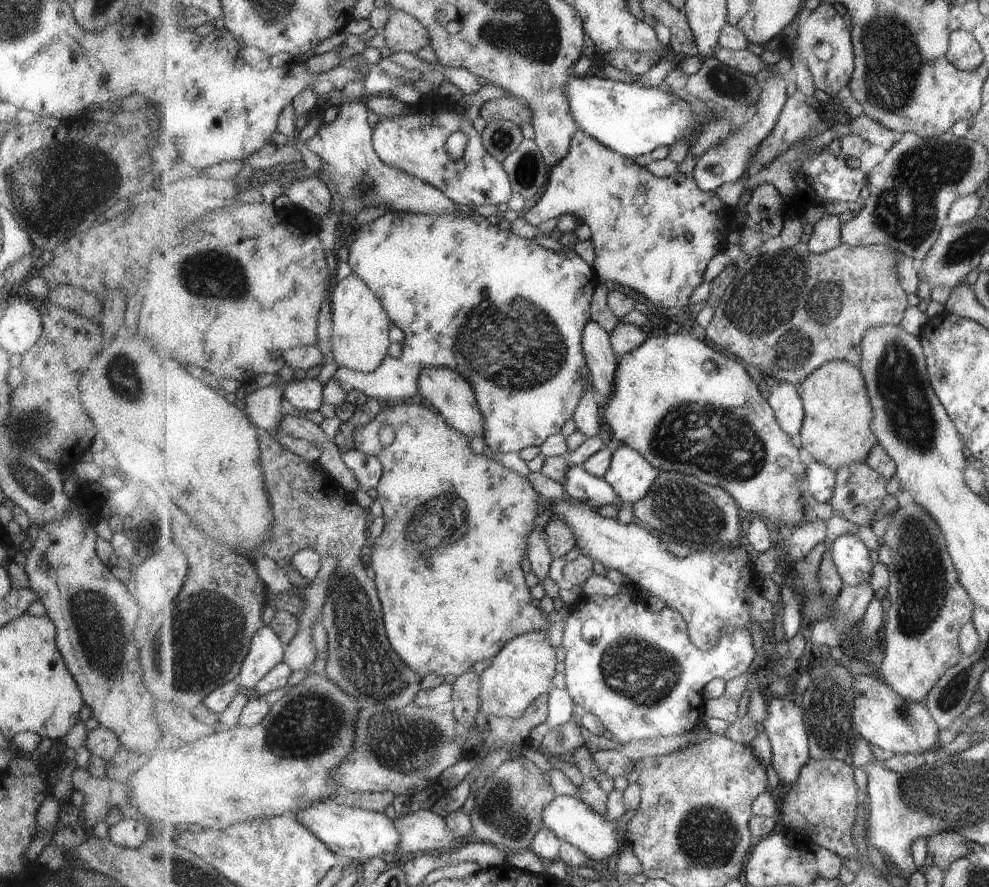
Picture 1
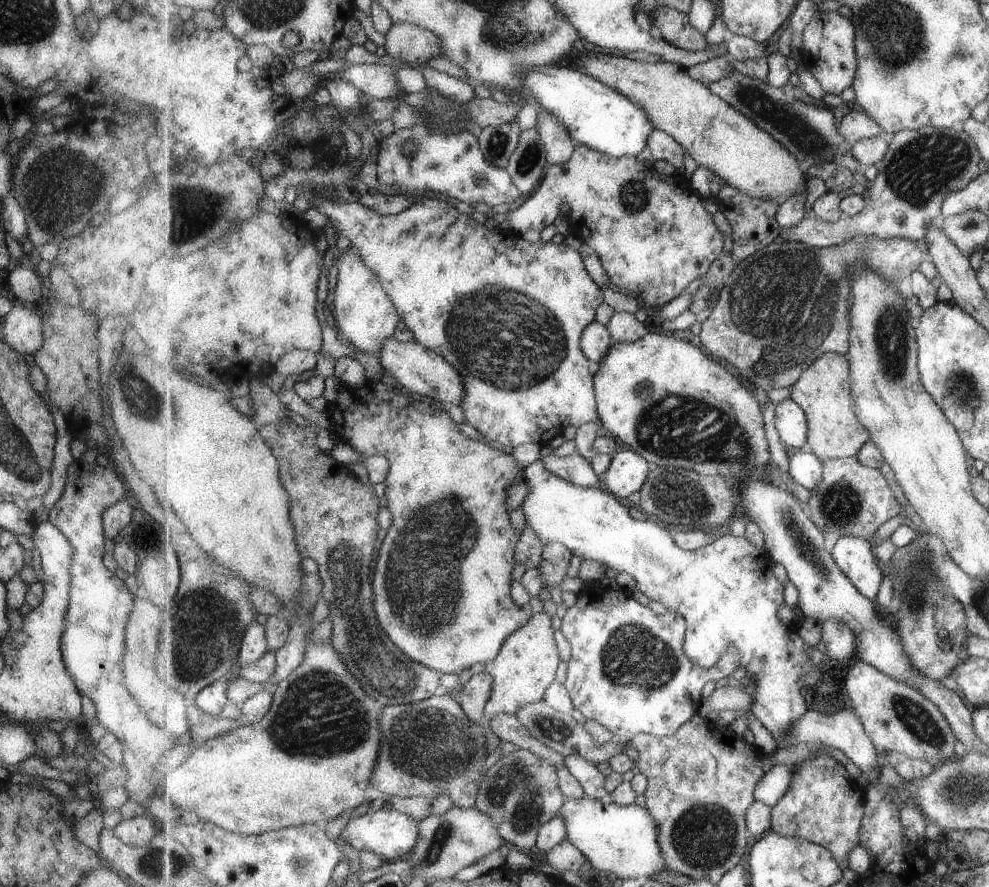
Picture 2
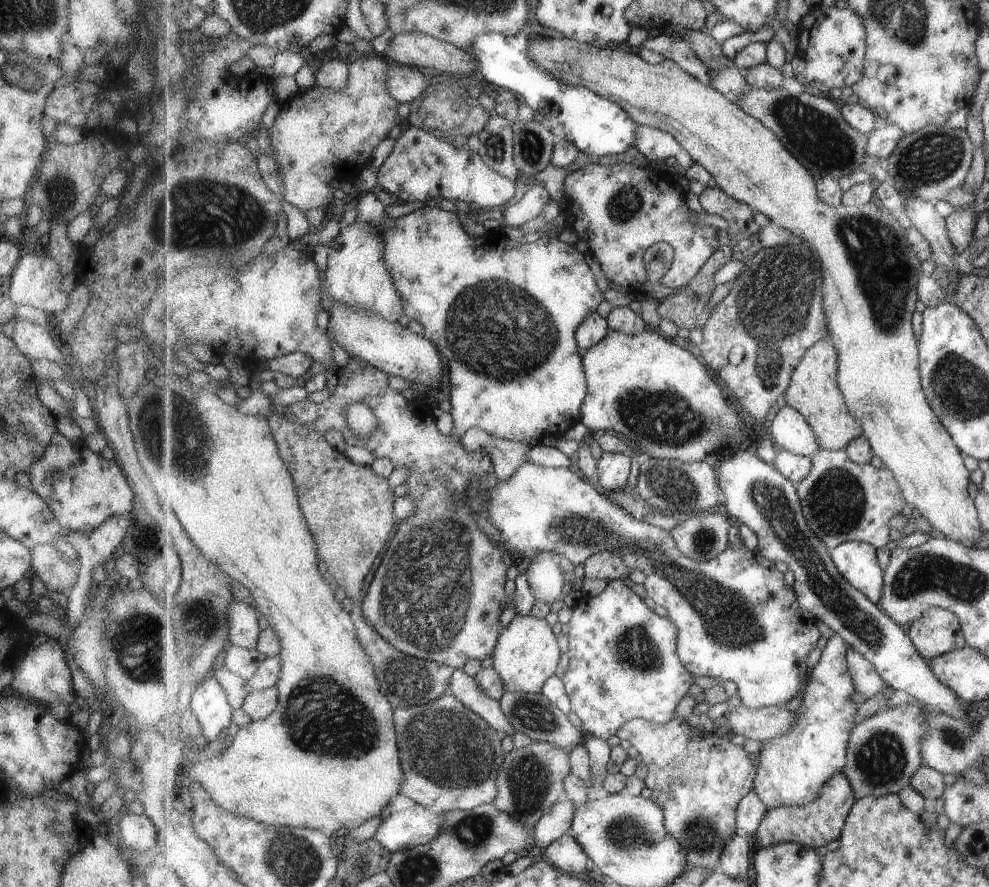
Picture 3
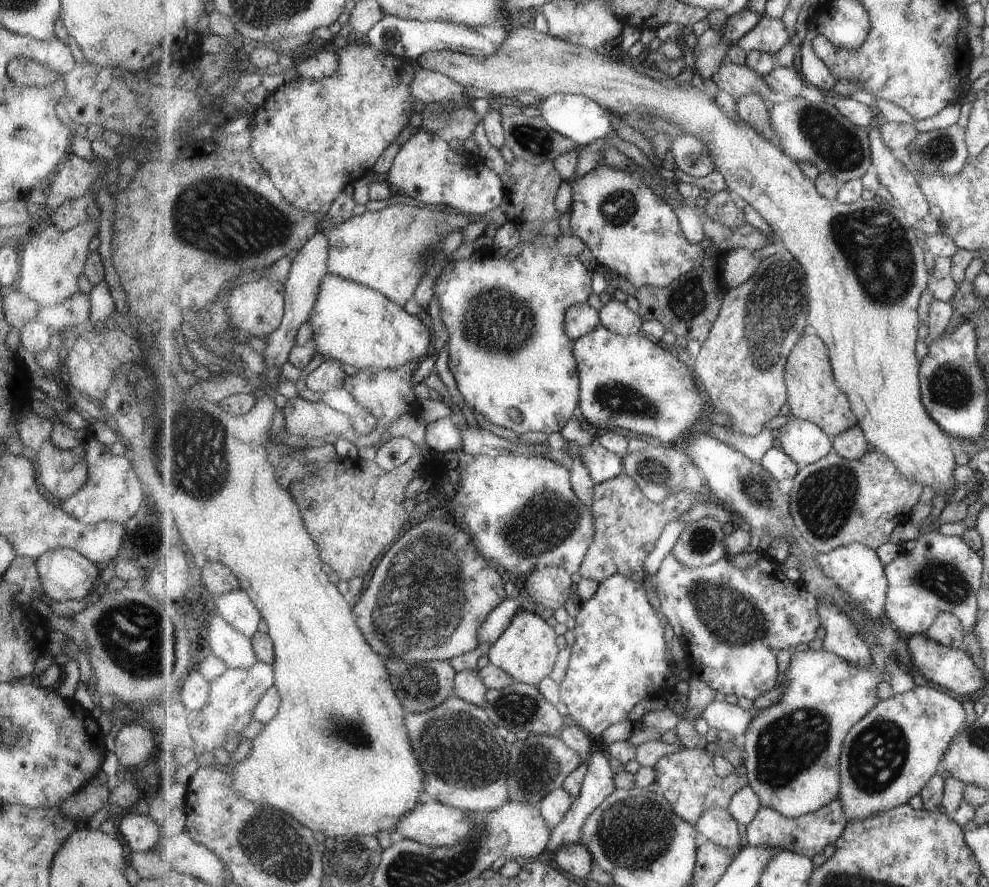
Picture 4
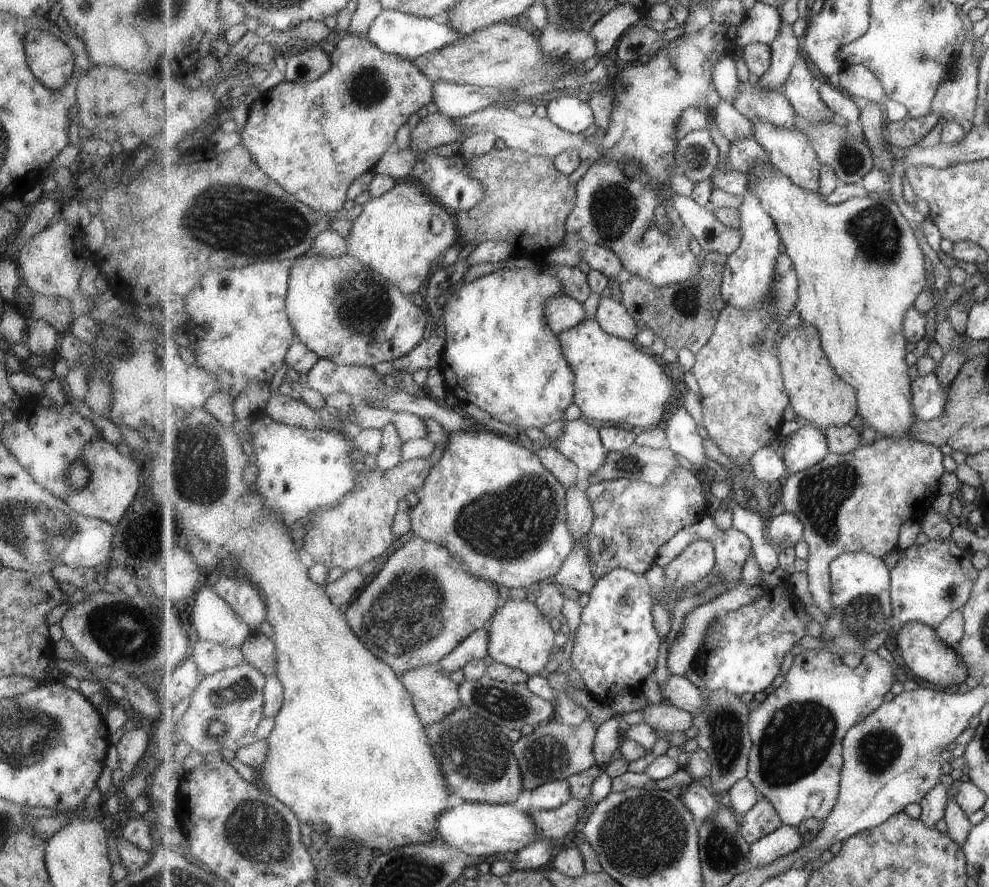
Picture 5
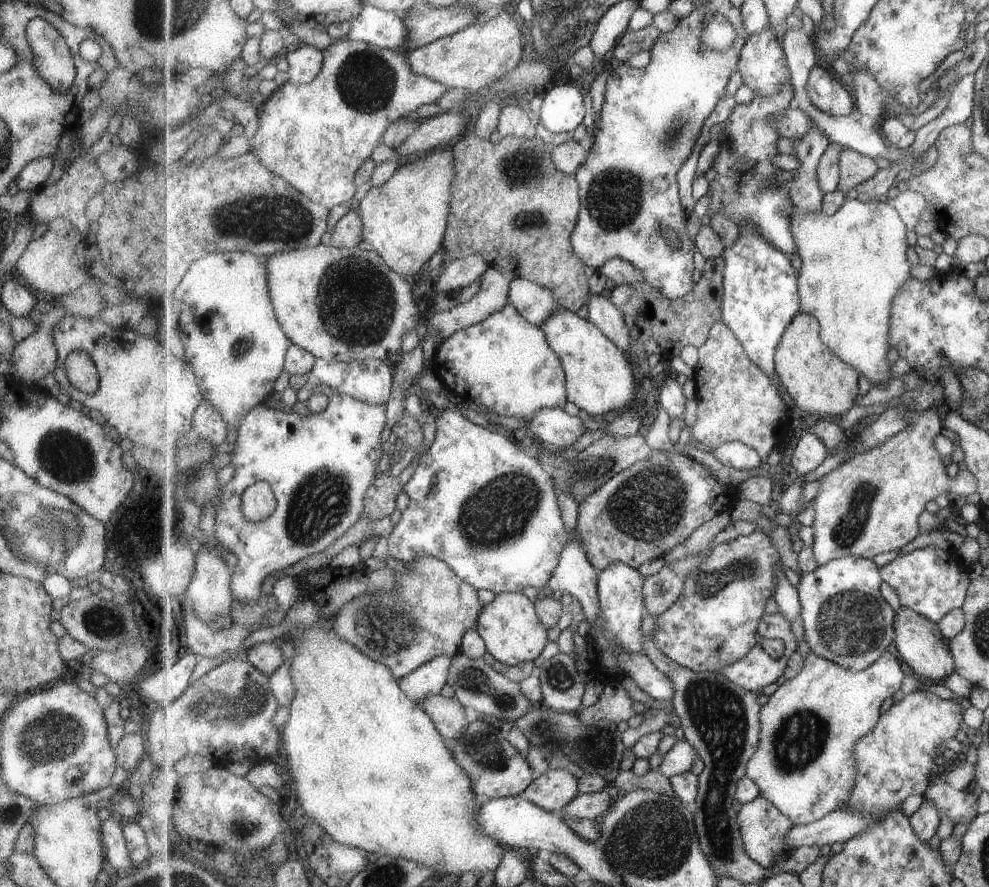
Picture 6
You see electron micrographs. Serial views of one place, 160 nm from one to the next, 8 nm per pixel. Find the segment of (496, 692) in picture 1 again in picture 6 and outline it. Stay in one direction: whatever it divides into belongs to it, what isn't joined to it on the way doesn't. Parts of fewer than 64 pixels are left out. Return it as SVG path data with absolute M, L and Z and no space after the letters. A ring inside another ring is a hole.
M519 591L504 592L487 603L479 615L476 629L486 642L488 652L508 665L534 661L547 646L547 627L539 620L536 603Z

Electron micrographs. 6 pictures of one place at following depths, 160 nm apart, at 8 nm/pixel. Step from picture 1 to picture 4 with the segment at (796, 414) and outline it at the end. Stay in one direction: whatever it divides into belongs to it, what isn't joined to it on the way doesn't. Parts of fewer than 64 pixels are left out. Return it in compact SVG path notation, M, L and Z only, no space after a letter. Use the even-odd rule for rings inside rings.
M789 416L788 422L779 430L779 442L781 449L800 466L800 470L825 458L825 456L834 450L833 438L818 424L793 416Z

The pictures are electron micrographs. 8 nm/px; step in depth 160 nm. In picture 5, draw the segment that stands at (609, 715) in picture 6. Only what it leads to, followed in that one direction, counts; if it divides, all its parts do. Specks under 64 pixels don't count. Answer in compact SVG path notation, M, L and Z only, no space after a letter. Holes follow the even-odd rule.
M666 701L659 706L647 703L640 712L643 712L647 725L663 733L687 732L694 726L693 715ZM554 718L549 722L541 722L535 732L522 736L514 743L514 754L518 758L523 772L526 792L535 790L547 782L568 780L575 774L580 774L595 766L595 740L597 722L587 720L581 726L567 726L561 720Z

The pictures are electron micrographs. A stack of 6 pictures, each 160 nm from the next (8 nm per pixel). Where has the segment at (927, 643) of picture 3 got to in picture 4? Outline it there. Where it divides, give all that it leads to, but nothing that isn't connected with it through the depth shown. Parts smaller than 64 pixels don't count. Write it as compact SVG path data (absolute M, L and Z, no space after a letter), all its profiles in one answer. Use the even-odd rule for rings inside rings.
M941 613L925 634L939 644L967 650L963 627L964 624L957 615Z

